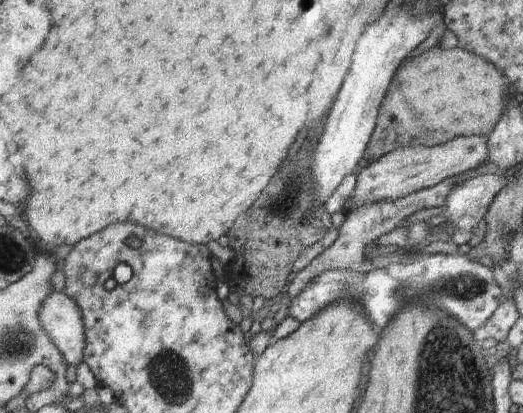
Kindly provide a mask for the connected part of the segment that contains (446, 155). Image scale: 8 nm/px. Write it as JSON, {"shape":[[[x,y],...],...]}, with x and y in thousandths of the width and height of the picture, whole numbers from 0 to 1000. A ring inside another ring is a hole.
{"shape":[[[920,324],[880,329],[855,341],[851,351],[780,354],[732,375],[681,424],[683,448],[671,472],[658,475],[652,511],[663,518],[696,494],[730,484],[759,484],[792,465],[837,448],[857,431],[870,431],[889,414],[908,409],[933,392],[933,332]]]}

